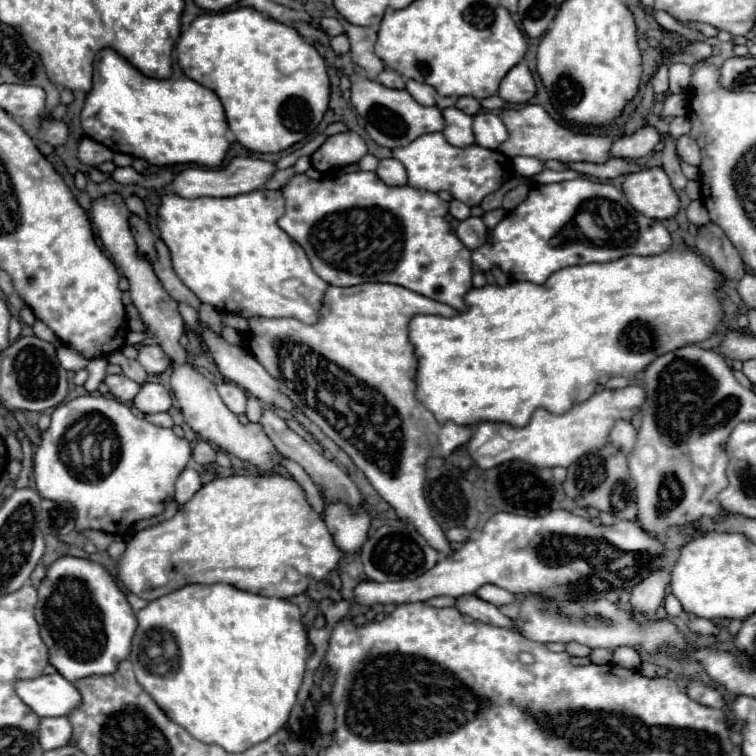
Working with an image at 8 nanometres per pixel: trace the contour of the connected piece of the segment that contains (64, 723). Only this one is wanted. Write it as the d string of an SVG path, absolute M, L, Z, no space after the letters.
M44 717L40 719L40 729L38 729L38 741L44 751L58 749L68 745L72 739L70 723L66 717Z

